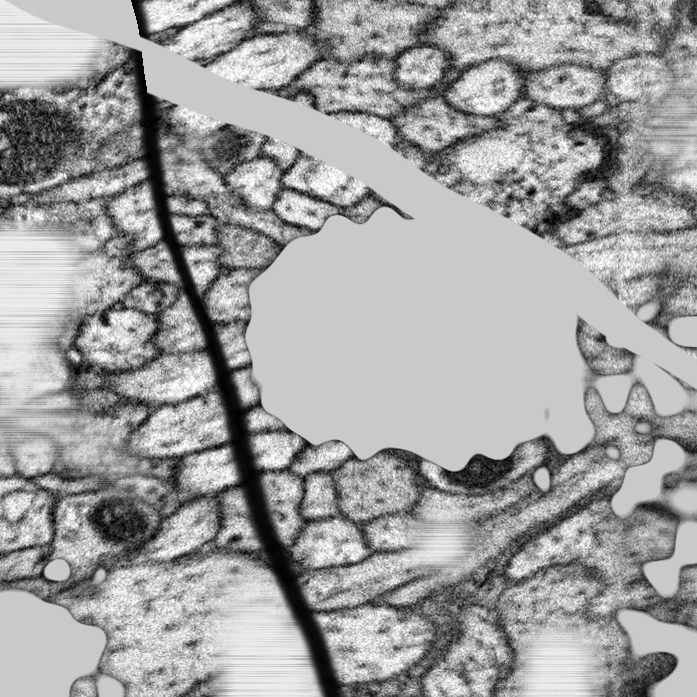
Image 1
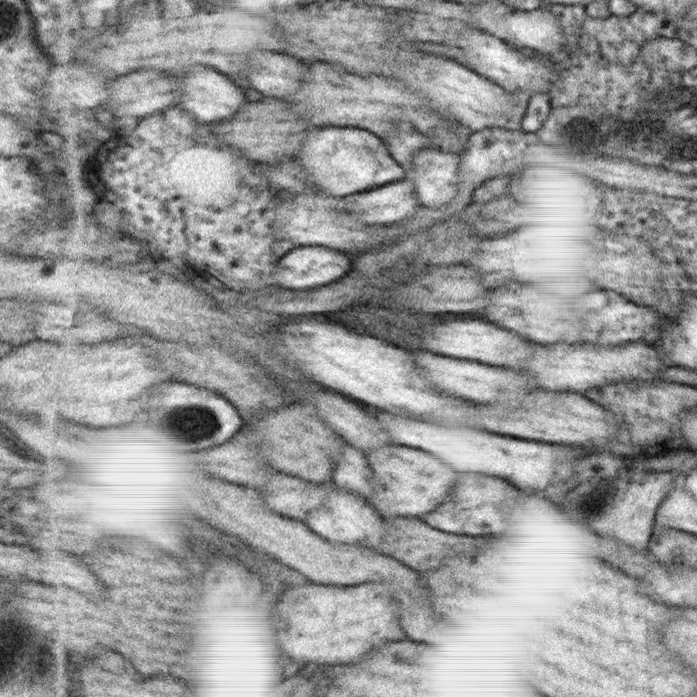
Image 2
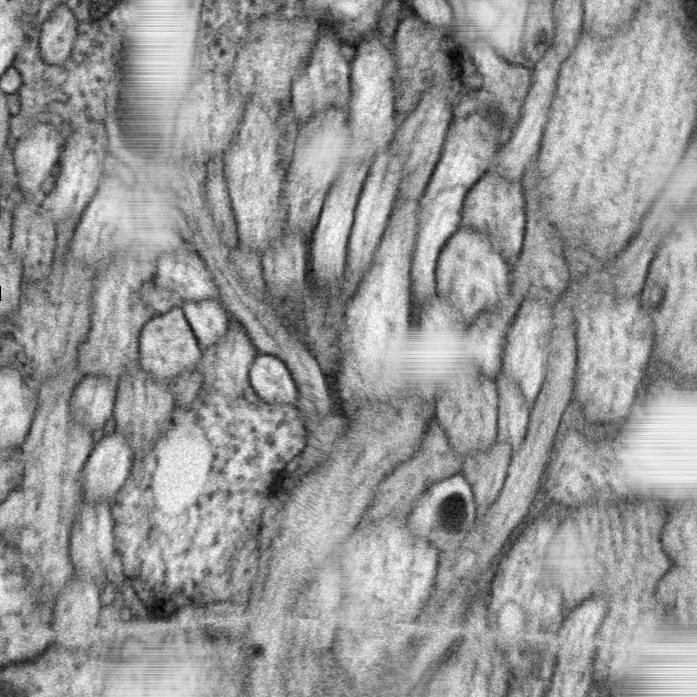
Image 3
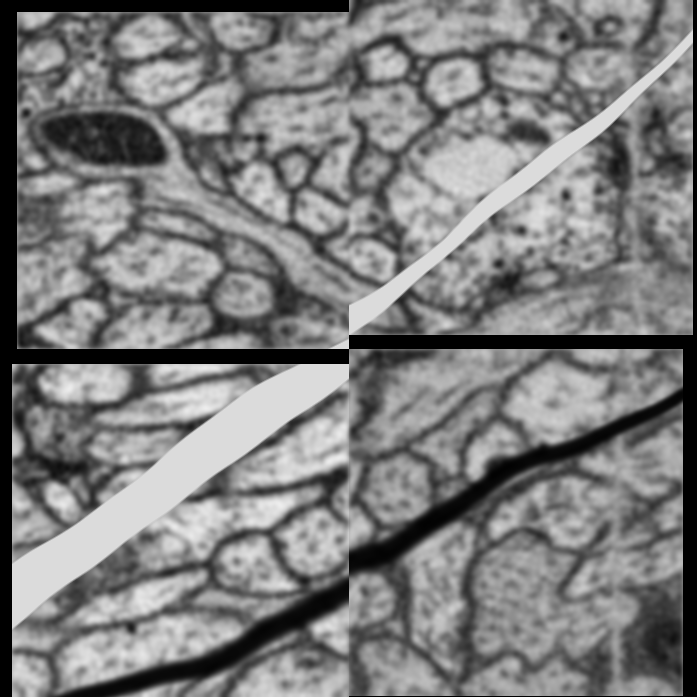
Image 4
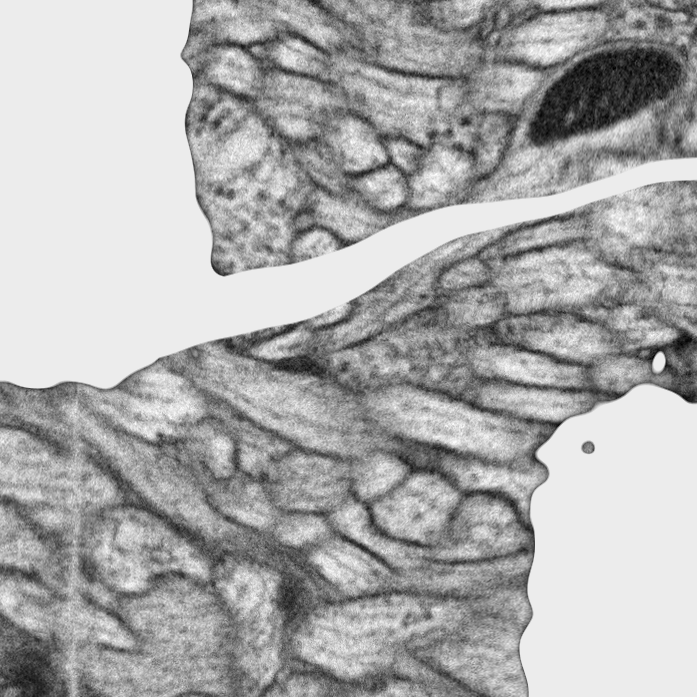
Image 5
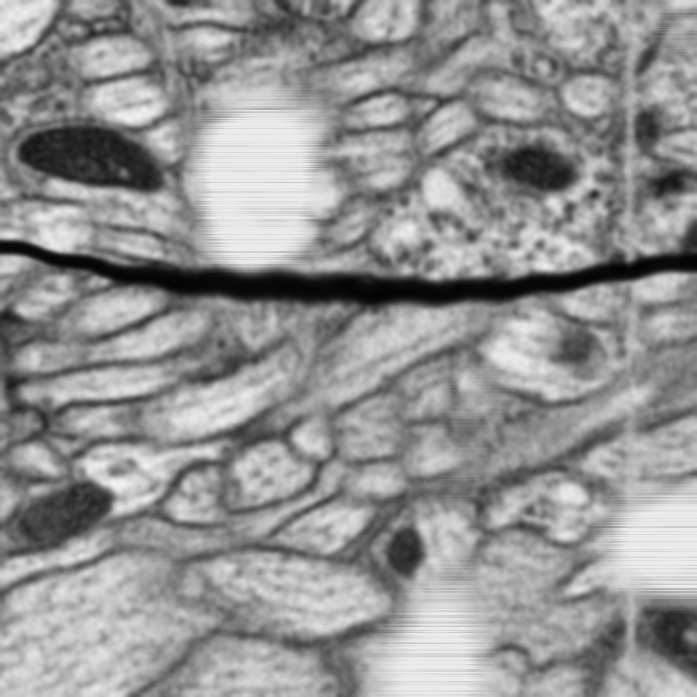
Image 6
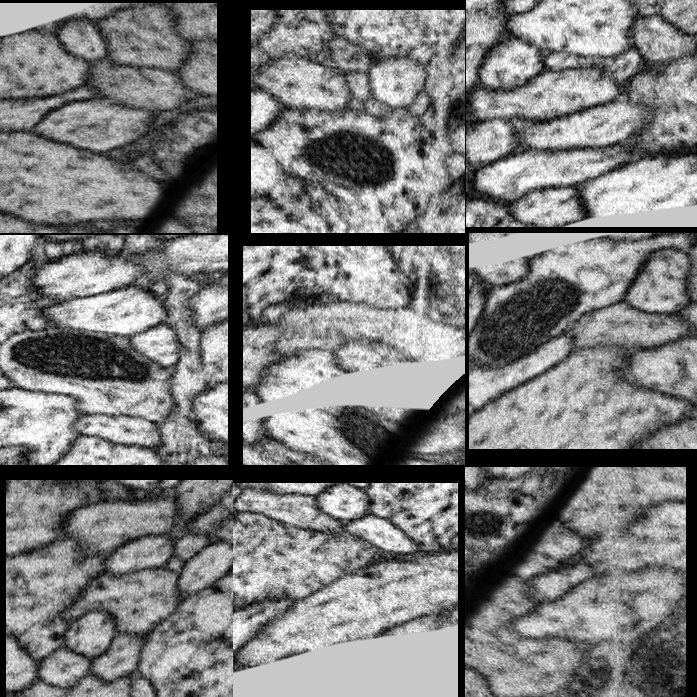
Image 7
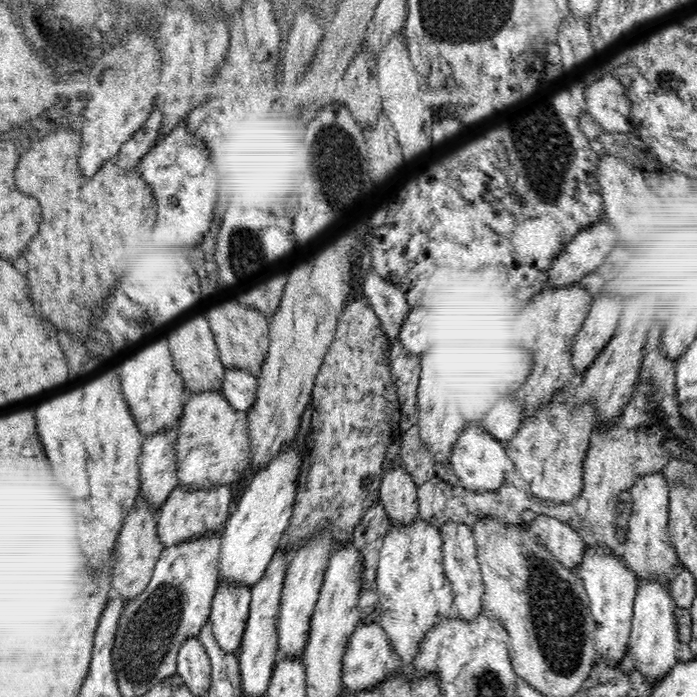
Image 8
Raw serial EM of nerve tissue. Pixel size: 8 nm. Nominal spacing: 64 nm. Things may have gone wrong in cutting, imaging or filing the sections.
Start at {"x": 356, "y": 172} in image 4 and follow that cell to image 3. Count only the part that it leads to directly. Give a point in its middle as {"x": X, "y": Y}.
{"x": 185, "y": 386}

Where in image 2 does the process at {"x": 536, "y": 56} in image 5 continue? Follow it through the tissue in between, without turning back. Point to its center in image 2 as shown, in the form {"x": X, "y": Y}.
{"x": 487, "y": 55}

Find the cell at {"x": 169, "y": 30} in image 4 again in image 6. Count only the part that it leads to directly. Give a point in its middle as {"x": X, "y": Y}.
{"x": 110, "y": 55}

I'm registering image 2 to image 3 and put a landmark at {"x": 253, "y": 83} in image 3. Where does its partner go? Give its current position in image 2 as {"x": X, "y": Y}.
{"x": 615, "y": 253}

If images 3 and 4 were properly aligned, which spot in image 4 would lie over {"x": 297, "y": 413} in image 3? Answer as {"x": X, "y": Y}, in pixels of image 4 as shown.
{"x": 426, "y": 300}

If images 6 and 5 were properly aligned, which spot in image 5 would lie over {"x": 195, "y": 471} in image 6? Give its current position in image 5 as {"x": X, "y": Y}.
{"x": 500, "y": 499}

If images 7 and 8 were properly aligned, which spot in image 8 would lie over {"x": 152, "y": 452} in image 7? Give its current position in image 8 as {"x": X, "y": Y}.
{"x": 435, "y": 519}

